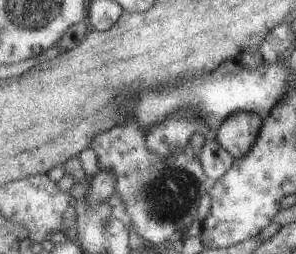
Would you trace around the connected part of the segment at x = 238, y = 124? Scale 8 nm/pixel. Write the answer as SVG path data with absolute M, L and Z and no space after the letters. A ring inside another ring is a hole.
M240 113L228 119L220 129L218 129L218 141L222 147L226 147L236 161L250 155L252 147L256 147L258 137L262 135L264 119L254 113Z

